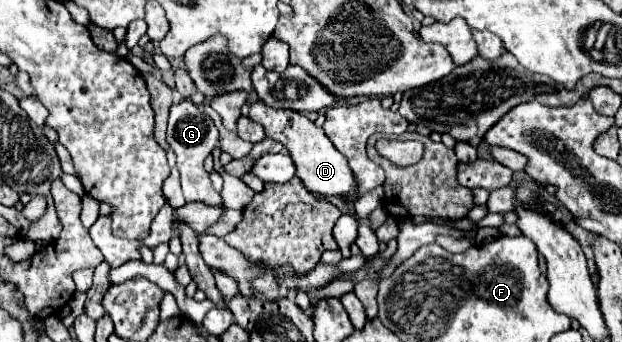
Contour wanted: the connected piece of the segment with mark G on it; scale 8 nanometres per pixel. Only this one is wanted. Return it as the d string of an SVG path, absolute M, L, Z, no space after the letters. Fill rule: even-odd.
M182 99L180 103L170 107L168 143L176 155L176 165L180 171L180 181L182 181L182 191L184 191L186 201L202 201L206 205L224 207L220 193L214 191L210 175L204 169L204 159L218 145L218 129L212 123L212 119L204 111L200 111L200 107L194 105L190 99Z

